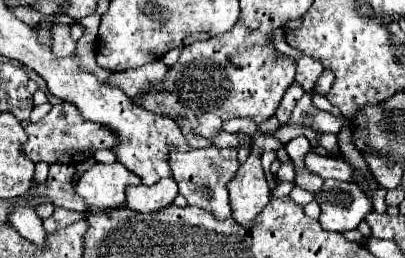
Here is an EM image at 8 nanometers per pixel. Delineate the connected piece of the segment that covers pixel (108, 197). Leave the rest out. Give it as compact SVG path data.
M120 162L114 164L94 164L88 168L74 186L76 196L80 196L90 208L116 208L124 206L126 186L140 184L140 176L130 172Z

